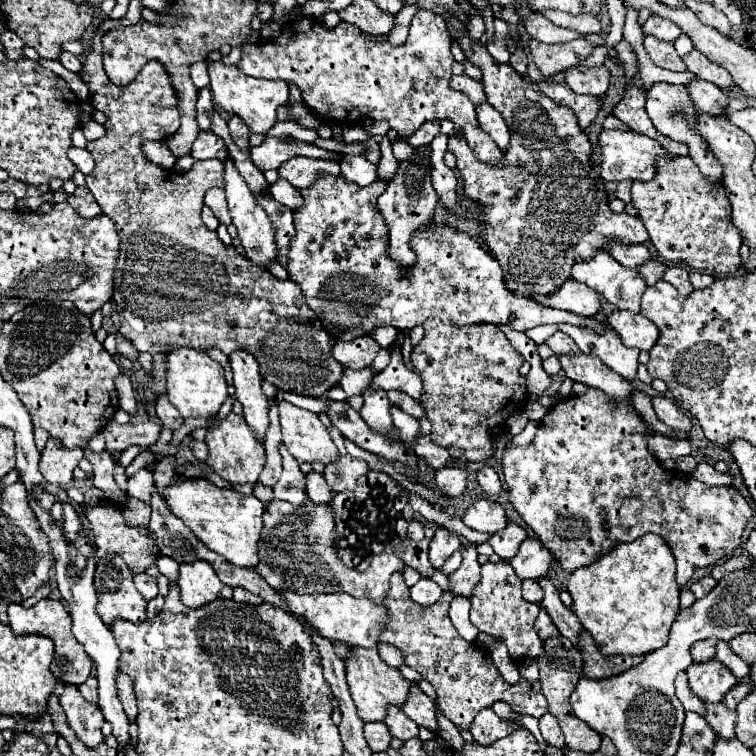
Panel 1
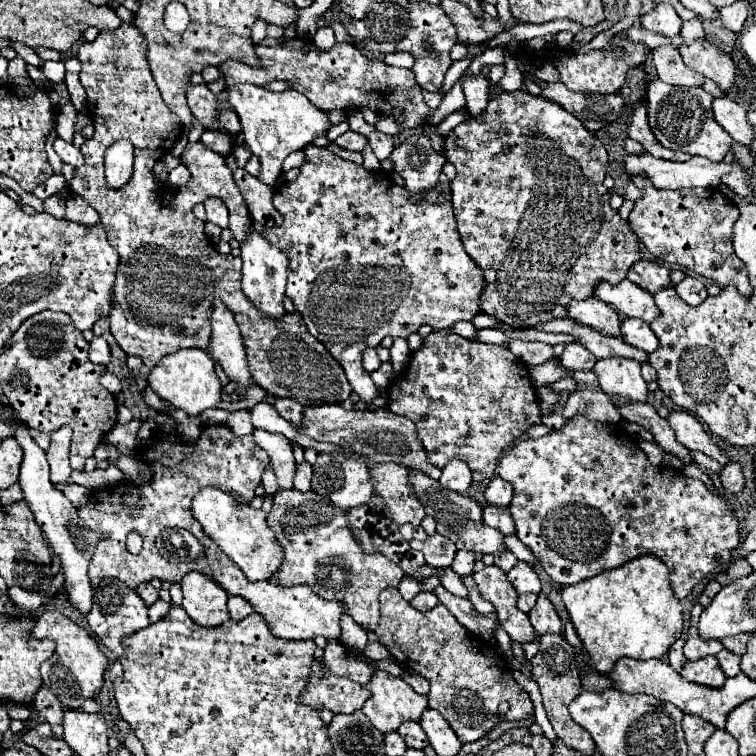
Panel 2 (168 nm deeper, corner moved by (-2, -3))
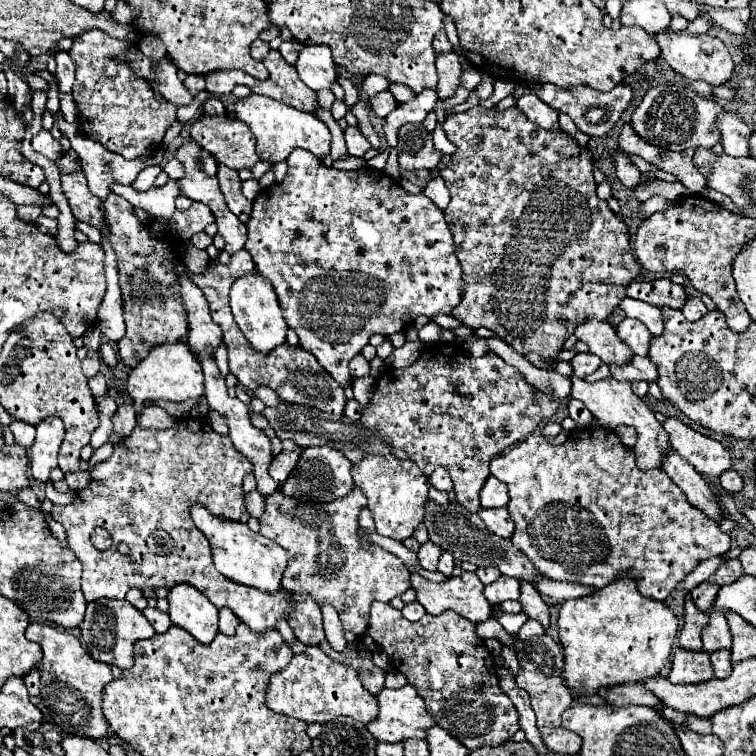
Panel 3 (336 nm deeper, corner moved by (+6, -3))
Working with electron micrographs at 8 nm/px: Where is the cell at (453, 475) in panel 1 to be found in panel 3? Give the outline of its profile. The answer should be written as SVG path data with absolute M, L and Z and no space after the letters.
M437 466L435 472L429 476L429 482L431 486L435 486L437 490L445 490L445 492L451 492L453 490L453 482L451 482L451 476L447 474L447 470L443 466Z

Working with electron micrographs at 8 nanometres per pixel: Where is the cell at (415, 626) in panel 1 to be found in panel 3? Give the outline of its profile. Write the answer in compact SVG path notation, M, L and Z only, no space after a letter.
M373 602L367 634L389 654L391 662L401 674L407 676L409 684L415 686L417 694L425 700L427 712L435 718L435 722L443 730L447 730L453 738L457 738L461 744L465 744L469 750L481 748L485 744L497 746L509 740L519 730L517 710L511 698L507 698L507 694L503 694L499 686L495 660L491 652L485 648L485 642L475 634L475 624L467 622L467 618L447 610L439 616L425 614L421 620L409 622L401 614L401 610L395 610L391 604Z

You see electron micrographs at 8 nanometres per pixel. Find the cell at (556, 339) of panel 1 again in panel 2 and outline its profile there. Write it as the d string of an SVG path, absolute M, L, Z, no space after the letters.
M579 342L567 344L563 356L561 356L561 364L569 370L593 370L597 358Z

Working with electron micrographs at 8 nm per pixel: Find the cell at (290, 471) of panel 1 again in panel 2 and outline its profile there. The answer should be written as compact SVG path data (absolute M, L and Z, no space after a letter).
M263 428L253 430L253 440L259 448L263 448L271 458L271 468L277 476L277 484L281 488L291 488L291 478L295 476L295 458L291 450L291 442L283 434L273 434Z

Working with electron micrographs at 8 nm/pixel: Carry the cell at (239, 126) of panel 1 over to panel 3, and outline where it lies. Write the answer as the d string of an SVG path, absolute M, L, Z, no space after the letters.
M217 98L205 100L205 102L203 102L203 112L205 112L207 116L225 116L225 108L223 108L221 100L217 100Z

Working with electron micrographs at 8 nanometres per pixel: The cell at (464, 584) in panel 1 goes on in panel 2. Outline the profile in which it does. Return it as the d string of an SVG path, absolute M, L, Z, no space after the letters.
M457 550L451 568L459 576L467 576L467 574L473 574L473 564L475 564L475 554L471 554L469 550Z

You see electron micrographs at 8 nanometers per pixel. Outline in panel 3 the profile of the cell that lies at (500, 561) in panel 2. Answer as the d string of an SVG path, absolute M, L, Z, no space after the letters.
M487 566L487 568L477 568L477 572L475 572L477 576L479 576L479 580L487 586L487 584L491 584L491 582L495 582L501 574L499 574L499 570L495 570L495 566Z

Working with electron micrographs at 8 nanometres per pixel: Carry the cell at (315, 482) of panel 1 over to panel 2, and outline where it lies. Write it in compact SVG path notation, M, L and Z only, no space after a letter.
M301 462L297 464L297 472L295 472L295 478L293 478L293 488L299 490L299 492L309 492L311 490L311 464L309 462Z

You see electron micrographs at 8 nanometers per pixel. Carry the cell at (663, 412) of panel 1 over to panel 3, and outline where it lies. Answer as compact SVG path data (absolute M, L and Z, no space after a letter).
M677 418L665 420L665 430L669 434L671 446L693 464L699 474L705 476L719 476L723 470L731 468L731 456L725 450L725 446L709 436L703 436L701 432L695 432L693 428L685 426Z

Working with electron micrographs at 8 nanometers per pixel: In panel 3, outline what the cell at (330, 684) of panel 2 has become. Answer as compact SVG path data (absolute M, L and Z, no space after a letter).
M307 646L305 652L297 656L291 660L287 668L271 676L271 684L267 690L267 706L273 712L293 716L307 724L309 722L323 724L335 716L351 716L367 724L377 716L377 700L363 688L357 670L333 662L327 654L323 654L315 646Z

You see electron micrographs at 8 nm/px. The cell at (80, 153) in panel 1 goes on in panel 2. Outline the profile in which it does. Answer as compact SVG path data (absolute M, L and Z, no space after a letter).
M55 138L55 142L53 142L53 150L61 156L61 160L63 160L65 164L71 164L73 168L83 166L83 154L81 154L79 148L75 148L73 144L69 144L69 142L61 140L61 138Z

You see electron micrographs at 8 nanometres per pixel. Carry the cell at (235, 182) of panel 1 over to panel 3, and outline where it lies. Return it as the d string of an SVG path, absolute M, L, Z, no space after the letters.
M253 270L253 272L239 276L233 282L229 296L231 296L231 310L235 316L235 322L239 324L245 338L251 342L251 346L255 350L267 354L285 342L287 324L285 324L285 318L281 314L277 294L275 294L271 282L267 282L267 278L263 278L263 274L259 274L259 270Z

